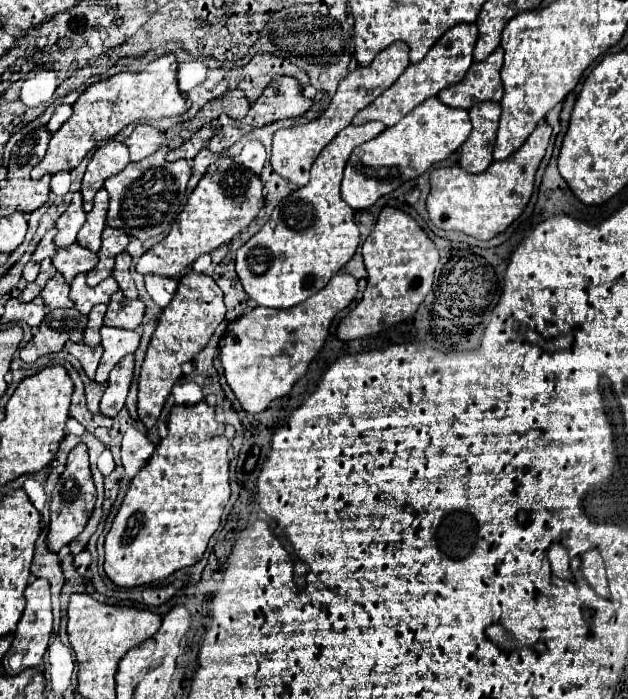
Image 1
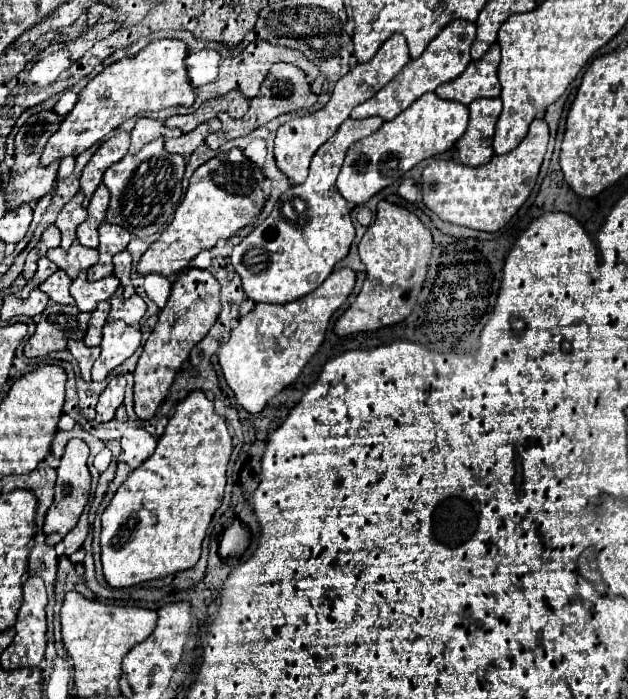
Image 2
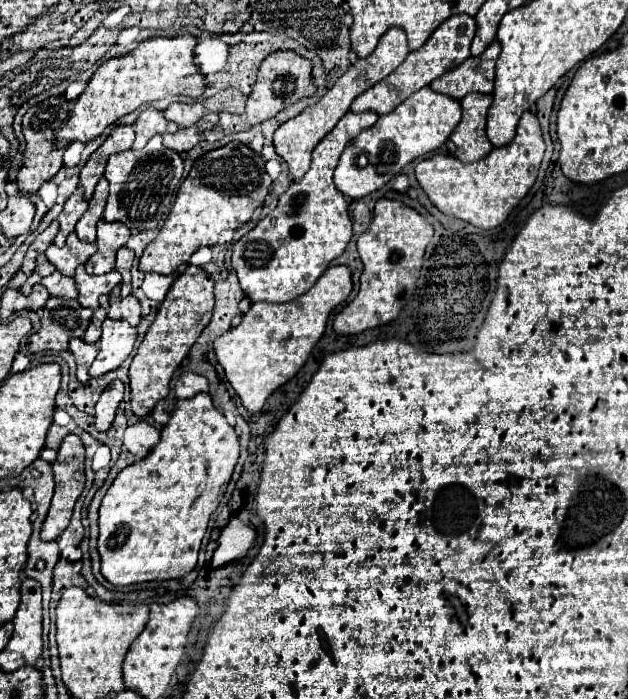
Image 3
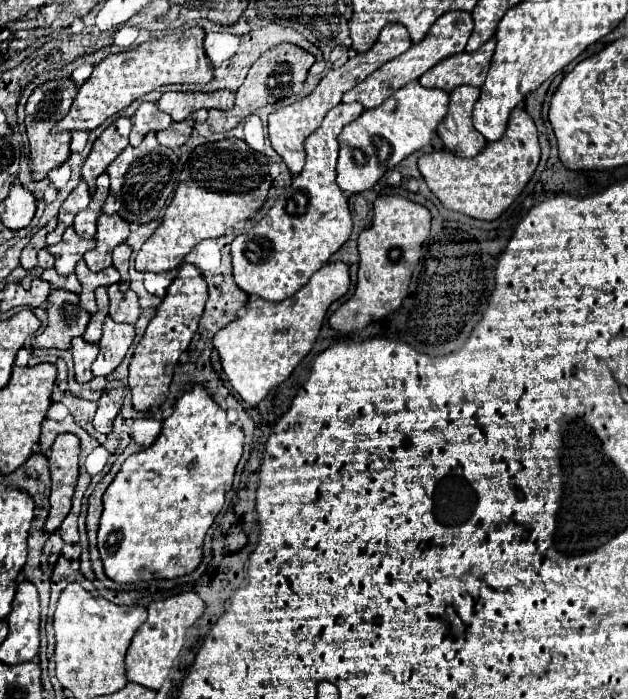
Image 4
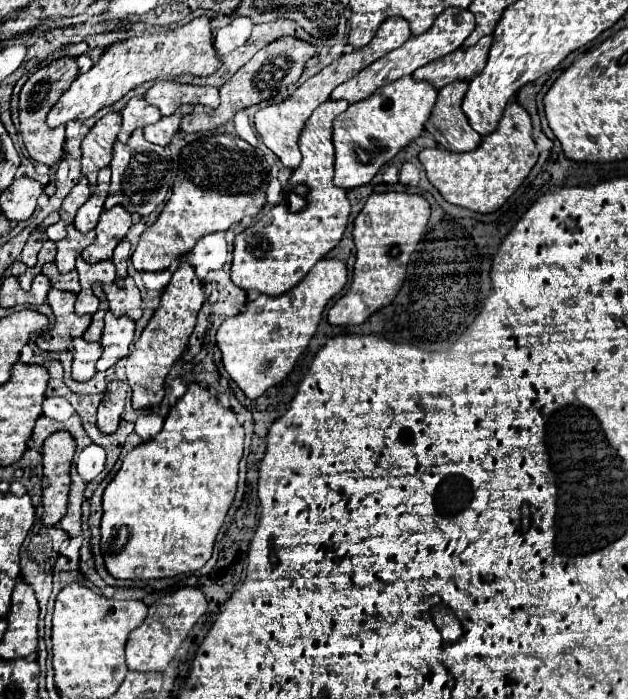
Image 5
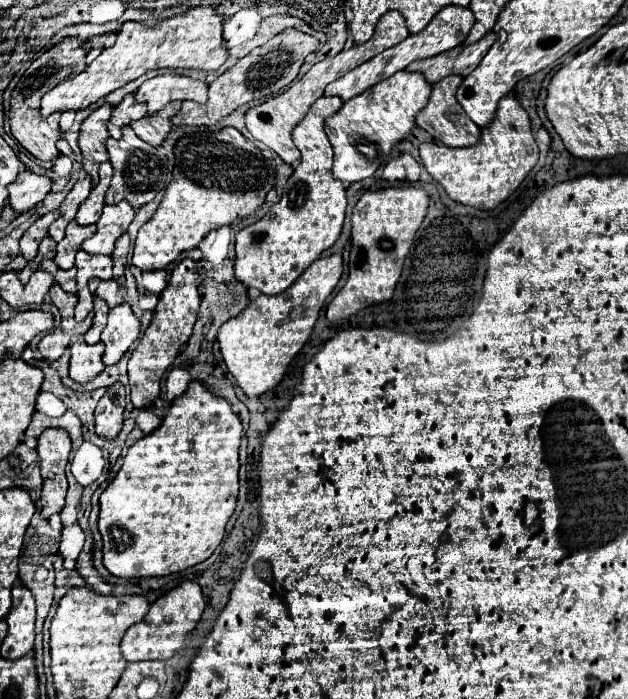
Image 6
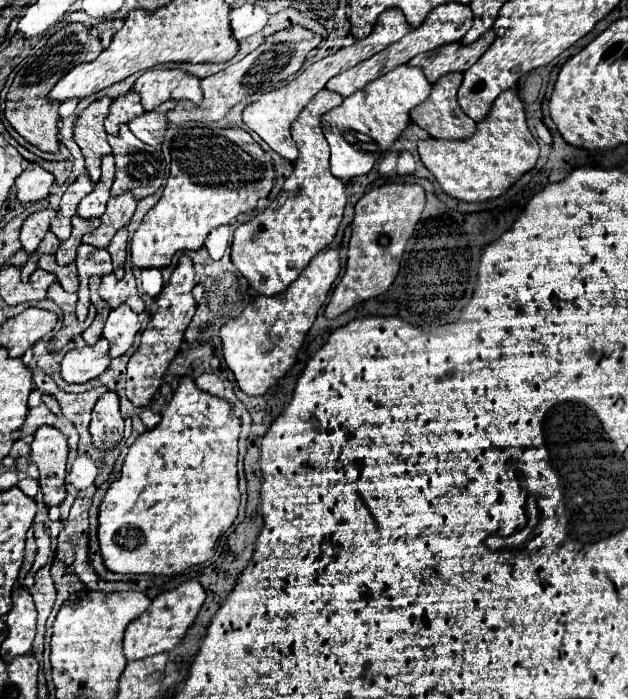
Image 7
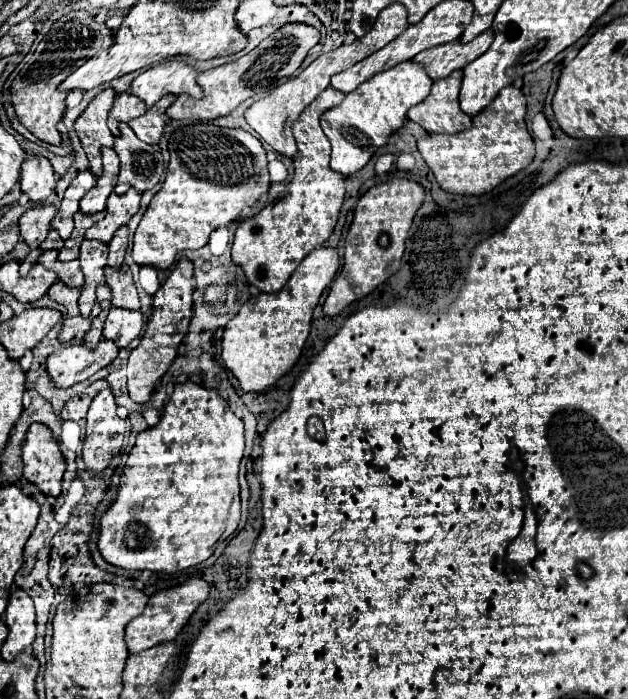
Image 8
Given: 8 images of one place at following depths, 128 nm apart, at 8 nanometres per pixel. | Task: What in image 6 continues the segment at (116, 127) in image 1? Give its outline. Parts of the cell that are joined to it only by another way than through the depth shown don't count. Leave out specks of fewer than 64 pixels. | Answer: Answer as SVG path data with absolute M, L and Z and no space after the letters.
M214 6L190 8L184 14L162 20L156 26L144 26L140 22L124 22L112 48L104 48L102 54L78 76L60 82L42 98L42 116L48 118L54 112L82 110L124 84L140 78L150 70L160 68L198 68L218 70L228 58L222 38L222 18Z

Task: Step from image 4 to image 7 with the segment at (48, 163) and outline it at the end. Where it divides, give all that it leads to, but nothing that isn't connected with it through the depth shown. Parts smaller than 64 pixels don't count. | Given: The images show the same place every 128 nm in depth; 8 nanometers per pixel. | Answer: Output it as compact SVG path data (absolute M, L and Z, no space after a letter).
M68 24L54 32L46 44L40 50L34 50L28 58L20 62L20 70L10 86L10 92L6 96L6 108L4 116L10 122L10 126L32 146L40 148L42 152L58 152L58 106L48 100L50 88L66 76L74 66L92 62L102 52L100 40L90 36L90 30L82 24Z

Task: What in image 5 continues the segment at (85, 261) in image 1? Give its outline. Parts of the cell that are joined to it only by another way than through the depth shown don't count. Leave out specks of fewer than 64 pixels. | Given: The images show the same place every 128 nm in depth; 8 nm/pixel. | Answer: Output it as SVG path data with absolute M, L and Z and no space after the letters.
M68 226L66 232L68 232L68 236L56 244L58 246L58 254L56 254L56 260L54 260L62 274L74 270L74 262L82 254L82 248L92 244L92 240L96 238L96 232L82 234L74 226Z

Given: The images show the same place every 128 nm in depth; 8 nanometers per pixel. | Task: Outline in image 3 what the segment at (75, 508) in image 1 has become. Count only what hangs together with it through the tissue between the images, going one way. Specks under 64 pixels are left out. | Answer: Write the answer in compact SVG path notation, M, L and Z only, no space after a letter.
M74 434L66 436L62 446L60 446L60 450L58 450L56 462L52 464L56 490L54 490L50 512L48 512L48 516L44 520L44 526L42 526L42 532L40 532L42 540L56 540L66 530L66 526L70 524L74 504L76 504L76 500L80 498L80 494L84 490L84 458L86 458L86 450L84 450L82 440L78 436L74 436Z

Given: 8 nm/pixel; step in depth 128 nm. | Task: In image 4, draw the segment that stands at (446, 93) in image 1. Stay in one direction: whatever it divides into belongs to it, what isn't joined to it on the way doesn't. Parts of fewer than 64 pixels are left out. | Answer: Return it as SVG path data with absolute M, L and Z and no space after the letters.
M492 38L486 44L482 44L478 52L462 52L444 58L420 78L420 84L424 88L440 88L448 94L464 84L480 88L486 80L494 48L496 48L496 40Z

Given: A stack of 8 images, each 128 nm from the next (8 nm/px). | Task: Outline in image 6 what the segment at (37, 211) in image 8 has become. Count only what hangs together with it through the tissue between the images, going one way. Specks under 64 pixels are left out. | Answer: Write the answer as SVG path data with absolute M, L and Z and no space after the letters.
M52 210L52 212L48 212L46 216L38 218L38 220L24 232L24 236L22 236L22 240L20 240L20 252L22 252L22 256L24 256L26 260L32 260L32 258L36 256L38 246L40 246L42 238L44 238L46 232L48 232L48 226L50 226L56 218L58 218L58 210Z

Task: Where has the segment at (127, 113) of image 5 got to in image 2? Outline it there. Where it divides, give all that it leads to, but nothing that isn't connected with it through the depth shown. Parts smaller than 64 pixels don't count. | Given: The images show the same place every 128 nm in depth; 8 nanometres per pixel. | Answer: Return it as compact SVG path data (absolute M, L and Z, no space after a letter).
M142 116L142 118L136 120L136 126L132 128L130 136L132 136L130 154L134 154L134 152L140 152L142 146L146 146L148 142L152 142L160 136L168 136L168 130L162 122L154 120L154 118L148 118L148 116Z

